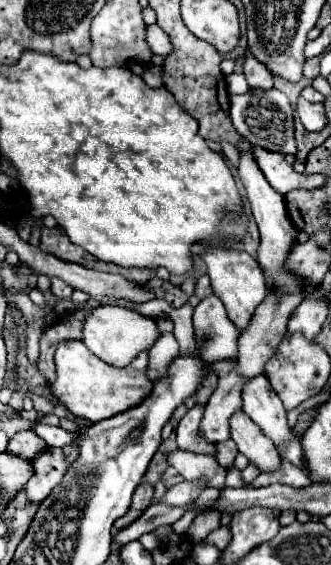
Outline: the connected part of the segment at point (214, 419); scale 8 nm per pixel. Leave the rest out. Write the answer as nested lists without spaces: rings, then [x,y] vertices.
[[[268,294],[260,306],[256,308],[250,324],[240,332],[238,338],[238,356],[232,360],[220,360],[212,364],[212,370],[218,374],[218,388],[214,390],[214,394],[210,396],[208,404],[206,404],[206,412],[202,418],[202,434],[210,440],[210,442],[222,442],[230,438],[230,418],[232,414],[242,410],[242,386],[264,372],[266,362],[270,360],[270,356],[274,354],[274,350],[278,348],[278,342],[282,342],[284,334],[286,334],[286,324],[288,318],[292,314],[292,310],[302,302],[302,294],[292,294],[292,296],[274,296]]]

